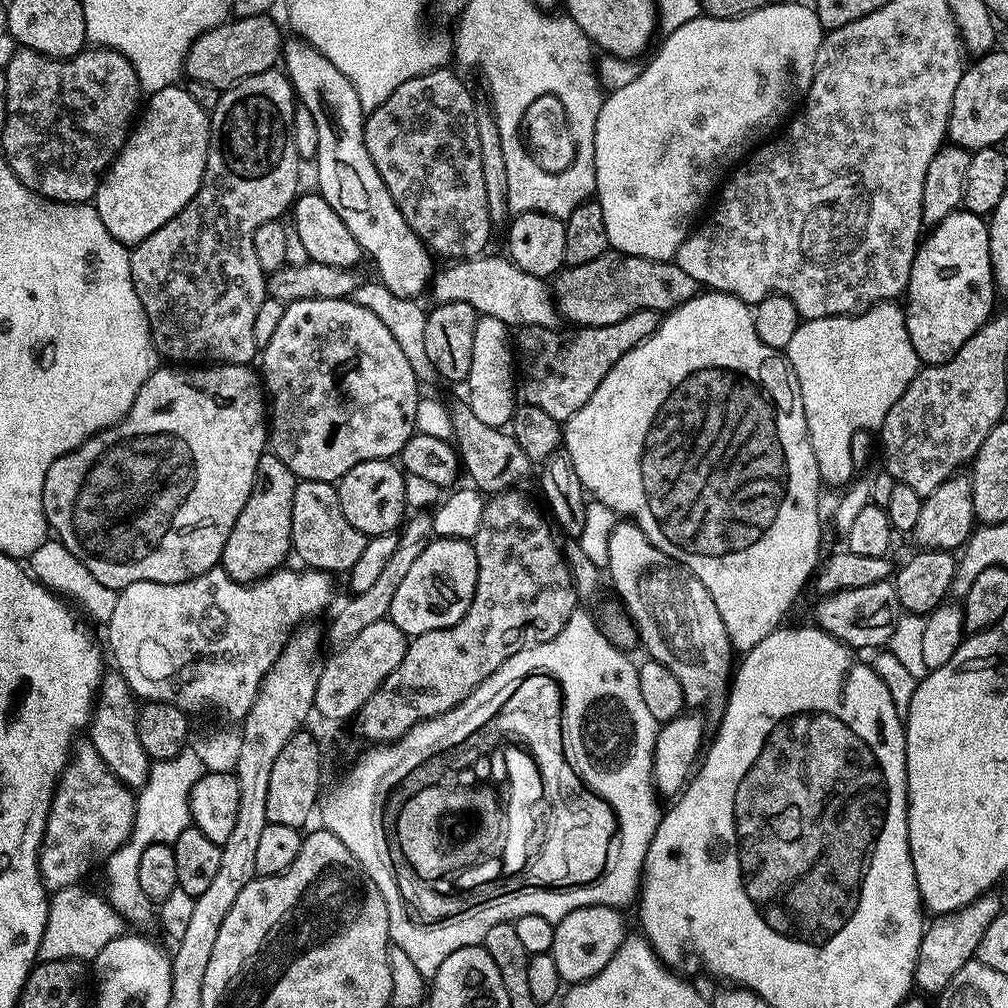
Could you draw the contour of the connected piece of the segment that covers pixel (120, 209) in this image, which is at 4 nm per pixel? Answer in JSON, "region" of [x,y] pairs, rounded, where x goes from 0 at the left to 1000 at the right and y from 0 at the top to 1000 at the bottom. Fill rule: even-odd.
{"region":[[[172,85],[146,96],[127,140],[103,172],[93,195],[101,224],[117,241],[140,242],[196,192],[204,169],[207,134],[207,112],[188,97],[186,86]]]}

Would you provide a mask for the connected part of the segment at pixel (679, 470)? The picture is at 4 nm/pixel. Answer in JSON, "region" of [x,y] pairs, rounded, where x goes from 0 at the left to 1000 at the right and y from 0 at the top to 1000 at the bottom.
{"region":[[[709,288],[695,289],[685,300],[681,300],[667,310],[662,311],[656,316],[653,327],[649,327],[649,331],[645,331],[645,335],[641,335],[641,339],[637,339],[632,345],[625,347],[625,351],[617,351],[617,355],[613,355],[613,359],[607,364],[605,371],[601,371],[601,375],[597,375],[597,379],[593,383],[593,387],[589,387],[585,399],[581,399],[581,403],[577,403],[577,407],[573,407],[573,411],[569,411],[565,416],[559,418],[558,421],[558,444],[559,447],[565,450],[565,458],[577,478],[580,489],[588,497],[599,499],[610,510],[614,510],[626,519],[632,520],[637,526],[637,530],[641,530],[643,537],[649,542],[653,542],[653,546],[657,546],[657,550],[661,550],[666,556],[670,556],[672,560],[682,563],[687,570],[692,573],[692,577],[696,577],[696,581],[702,583],[704,593],[708,593],[708,601],[712,601],[712,609],[716,609],[716,621],[720,621],[720,629],[724,633],[727,644],[734,649],[742,648],[745,643],[752,641],[752,637],[756,637],[756,633],[760,633],[779,618],[778,610],[785,605],[786,598],[793,593],[798,578],[801,575],[803,578],[807,574],[808,568],[815,556],[815,551],[813,552],[813,484],[815,485],[815,477],[813,472],[812,460],[809,457],[808,446],[805,444],[805,437],[802,434],[801,417],[794,394],[794,384],[790,382],[790,375],[786,371],[786,365],[782,362],[779,350],[760,343],[756,339],[756,335],[752,335],[752,327],[748,327],[746,311],[747,307],[730,294]]]}

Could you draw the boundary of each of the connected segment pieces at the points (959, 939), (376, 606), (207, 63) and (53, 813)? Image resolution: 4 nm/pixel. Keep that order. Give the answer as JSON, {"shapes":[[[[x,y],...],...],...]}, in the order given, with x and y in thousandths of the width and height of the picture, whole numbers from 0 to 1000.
{"shapes":[[[[981,883],[966,895],[959,897],[957,901],[930,908],[926,912],[929,914],[926,917],[924,914],[918,920],[917,930],[911,938],[907,973],[908,979],[914,985],[932,986],[936,984],[942,970],[950,966],[950,962],[954,962],[954,958],[958,958],[961,952],[967,949],[970,935],[974,935],[974,927],[978,927],[978,919],[982,919],[982,915],[986,915],[986,911],[994,904],[992,893],[986,886],[987,884]]],[[[417,506],[412,510],[406,511],[402,515],[399,525],[396,527],[397,538],[395,546],[391,546],[391,550],[387,554],[387,558],[383,558],[383,563],[379,565],[379,570],[371,576],[371,581],[367,581],[367,585],[362,587],[354,587],[337,603],[337,608],[329,615],[325,627],[323,623],[323,635],[332,641],[340,641],[348,637],[352,631],[359,629],[359,625],[363,625],[363,621],[368,621],[371,617],[382,614],[387,605],[387,597],[391,597],[391,588],[394,587],[395,581],[403,573],[403,568],[407,565],[407,562],[415,555],[415,550],[419,550],[422,540],[430,535],[429,531],[429,514],[424,507]]],[[[269,15],[239,16],[216,24],[201,32],[188,46],[183,59],[183,71],[187,79],[204,81],[216,88],[230,87],[252,73],[275,66],[280,60],[280,35]]],[[[89,736],[76,737],[63,762],[63,767],[56,775],[56,786],[52,790],[52,799],[48,805],[48,814],[44,824],[44,836],[40,838],[40,870],[49,883],[57,883],[78,878],[86,867],[87,860],[95,852],[106,851],[116,845],[129,831],[135,807],[135,790],[132,783],[126,782],[101,756]]]]}

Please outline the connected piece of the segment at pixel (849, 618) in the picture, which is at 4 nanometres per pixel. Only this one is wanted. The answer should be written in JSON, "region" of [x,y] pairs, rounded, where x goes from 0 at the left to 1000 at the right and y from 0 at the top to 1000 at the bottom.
{"region":[[[881,575],[863,581],[851,581],[851,585],[828,587],[816,592],[813,598],[809,618],[816,627],[822,627],[828,635],[834,635],[846,645],[869,645],[880,640],[882,633],[887,629],[887,621],[891,621],[895,610],[888,578]]]}

